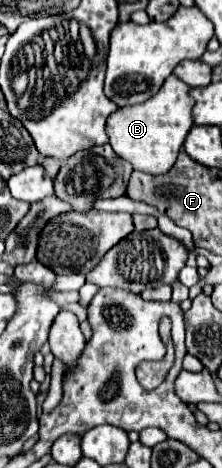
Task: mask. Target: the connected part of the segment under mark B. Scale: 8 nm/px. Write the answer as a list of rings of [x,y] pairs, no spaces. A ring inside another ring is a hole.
[[[174,74],[166,78],[166,82],[162,84],[160,92],[152,98],[152,100],[146,100],[144,104],[136,104],[136,106],[126,106],[126,108],[118,108],[106,122],[106,134],[110,138],[110,146],[112,150],[126,162],[132,164],[134,170],[140,170],[140,172],[148,172],[148,174],[164,174],[172,168],[172,164],[176,162],[178,158],[178,152],[190,132],[190,128],[194,126],[192,122],[192,98],[188,96],[188,86],[178,80]]]

